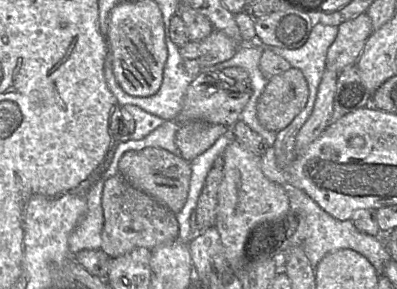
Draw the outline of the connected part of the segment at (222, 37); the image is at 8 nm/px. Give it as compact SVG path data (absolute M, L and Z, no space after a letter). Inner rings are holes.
M215 29L199 44L198 60L202 67L211 67L231 59L239 47L226 34Z

